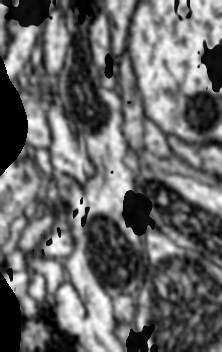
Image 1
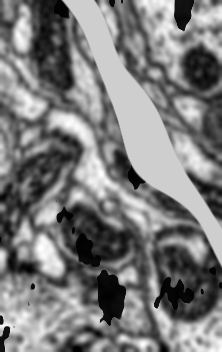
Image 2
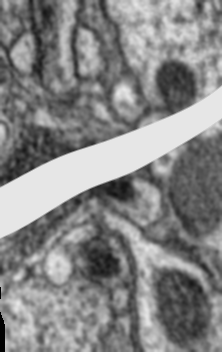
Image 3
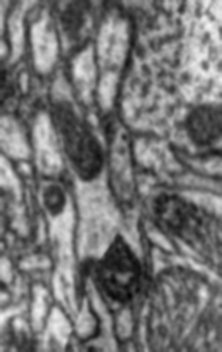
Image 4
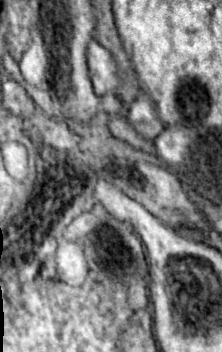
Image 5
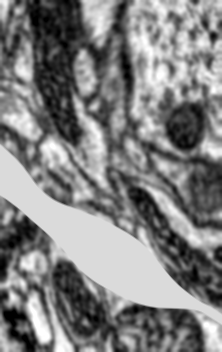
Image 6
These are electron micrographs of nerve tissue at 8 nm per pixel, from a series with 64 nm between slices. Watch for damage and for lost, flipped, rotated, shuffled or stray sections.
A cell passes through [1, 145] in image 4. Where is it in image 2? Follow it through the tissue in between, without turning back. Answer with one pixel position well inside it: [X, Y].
[3, 83]

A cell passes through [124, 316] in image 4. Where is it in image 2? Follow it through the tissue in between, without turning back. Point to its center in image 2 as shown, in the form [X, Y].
[128, 278]

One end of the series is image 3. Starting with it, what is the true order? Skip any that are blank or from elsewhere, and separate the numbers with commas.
3, 5, 2, 6, 1, 4

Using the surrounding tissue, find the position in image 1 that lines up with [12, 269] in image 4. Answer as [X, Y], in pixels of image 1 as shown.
[25, 253]

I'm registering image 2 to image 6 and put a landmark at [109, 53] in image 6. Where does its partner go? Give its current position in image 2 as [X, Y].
[119, 9]

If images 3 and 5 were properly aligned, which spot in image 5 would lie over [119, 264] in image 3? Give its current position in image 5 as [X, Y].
[133, 253]

